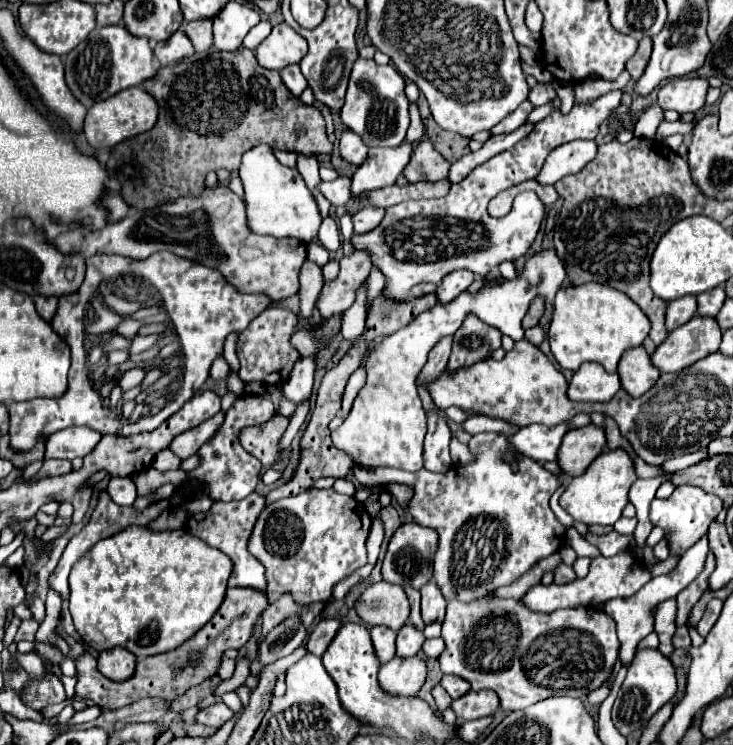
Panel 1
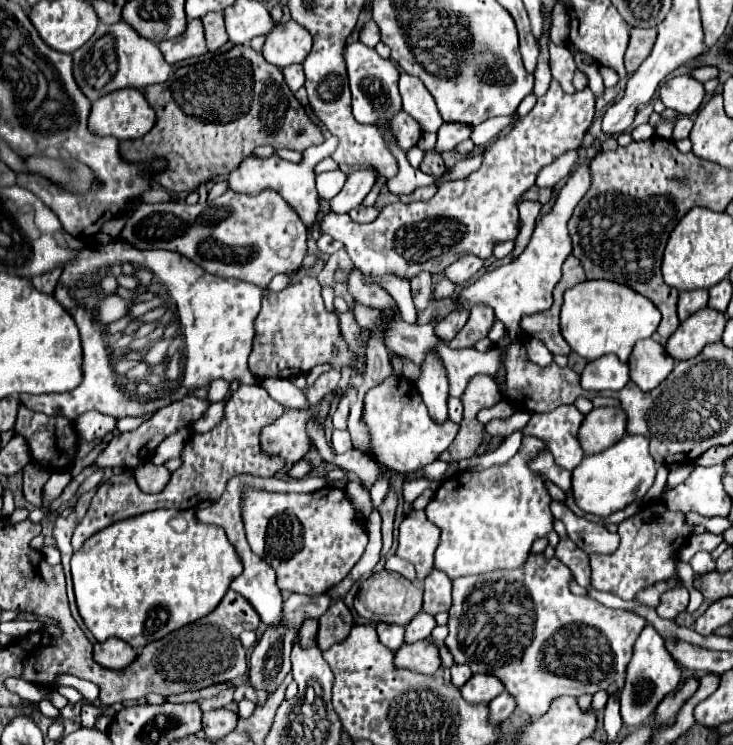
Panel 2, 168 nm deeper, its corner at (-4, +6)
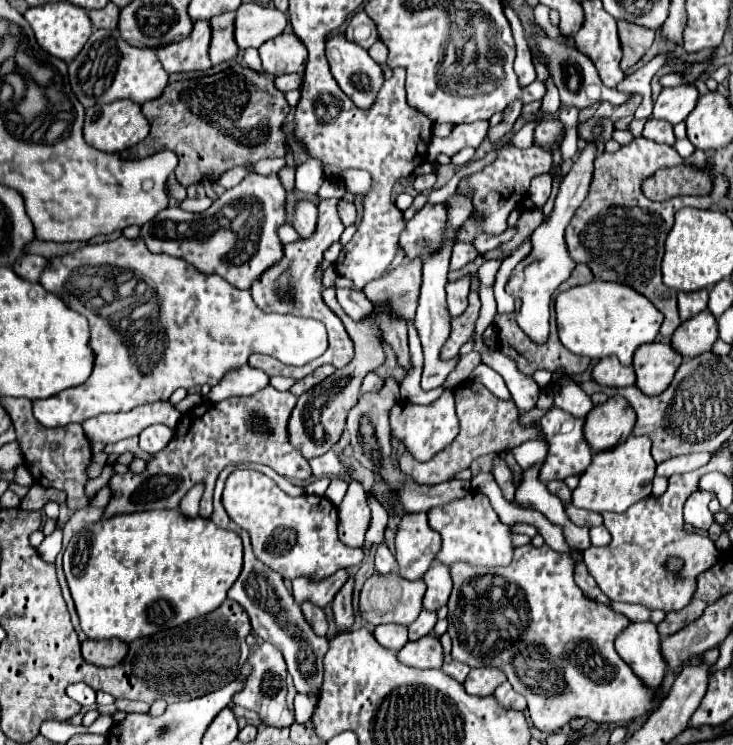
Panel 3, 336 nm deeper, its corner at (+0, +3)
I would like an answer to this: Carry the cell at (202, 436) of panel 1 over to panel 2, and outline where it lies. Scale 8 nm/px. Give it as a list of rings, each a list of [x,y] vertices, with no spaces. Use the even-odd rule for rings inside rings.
[[[225,401],[213,402],[209,406],[209,410],[203,414],[203,418],[199,418],[199,422],[193,424],[193,432],[205,434],[207,430],[213,430],[213,426],[217,426],[224,416],[225,404]]]

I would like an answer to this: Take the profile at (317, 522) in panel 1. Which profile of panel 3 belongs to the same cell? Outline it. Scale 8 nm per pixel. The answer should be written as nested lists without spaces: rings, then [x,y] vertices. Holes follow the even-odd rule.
[[[233,471],[225,481],[223,505],[229,517],[249,531],[255,557],[285,579],[305,575],[319,581],[337,569],[355,567],[363,559],[363,549],[351,549],[339,541],[337,507],[331,501],[315,495],[289,497],[259,471]]]

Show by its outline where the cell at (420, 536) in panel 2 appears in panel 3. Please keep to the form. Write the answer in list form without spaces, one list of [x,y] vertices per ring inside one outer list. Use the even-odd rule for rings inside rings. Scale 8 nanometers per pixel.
[[[427,513],[405,515],[397,529],[395,547],[399,575],[405,579],[421,579],[441,549],[441,537],[427,527]]]

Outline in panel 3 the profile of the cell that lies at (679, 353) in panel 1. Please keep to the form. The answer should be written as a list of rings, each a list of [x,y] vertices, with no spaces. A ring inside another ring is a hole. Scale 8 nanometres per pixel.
[[[705,311],[683,321],[673,333],[671,345],[683,357],[697,357],[709,351],[717,339],[717,319],[709,311]]]

